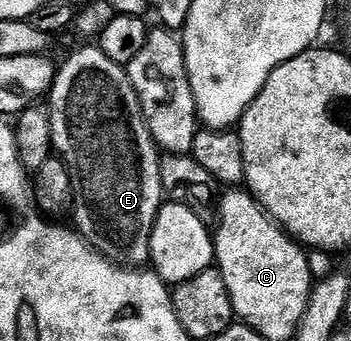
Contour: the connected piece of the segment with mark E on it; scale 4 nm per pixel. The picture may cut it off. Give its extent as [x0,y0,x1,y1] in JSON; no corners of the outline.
[47,46,163,269]

